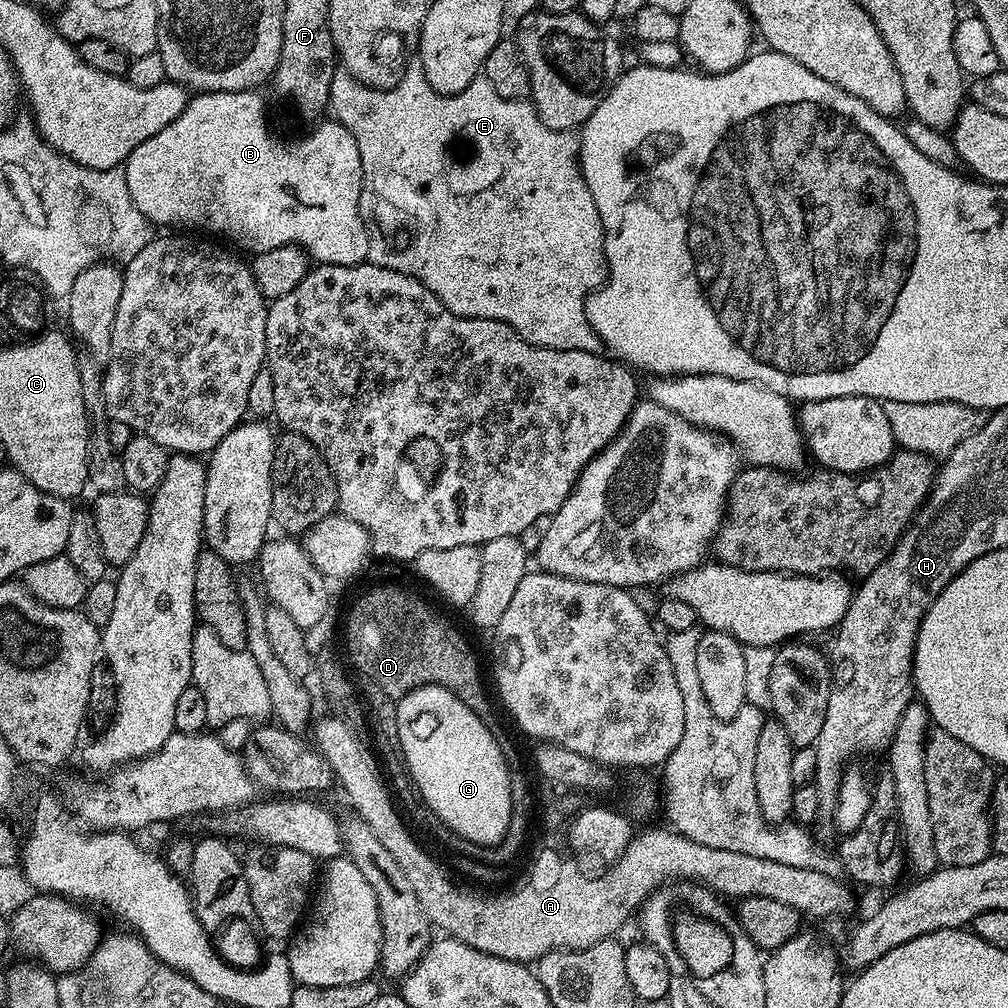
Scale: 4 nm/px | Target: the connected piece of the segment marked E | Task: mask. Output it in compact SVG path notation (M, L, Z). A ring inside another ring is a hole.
M410 66L398 86L383 90L368 88L348 72L337 70L330 82L328 108L335 120L350 130L362 158L364 177L360 191L360 216L364 219L364 228L369 231L368 260L371 263L415 276L456 316L501 320L509 324L523 340L538 347L562 351L601 351L600 335L592 329L584 307L588 295L606 283L610 269L604 253L602 218L598 214L598 206L594 206L584 173L580 170L580 138L575 131L550 130L540 121L535 107L527 99L502 98L482 74L475 76L466 90L453 96L443 96L434 90L434 86L430 86L423 68L419 66Z

